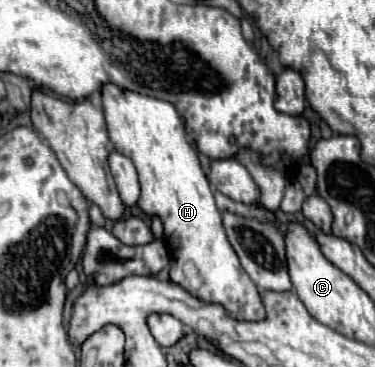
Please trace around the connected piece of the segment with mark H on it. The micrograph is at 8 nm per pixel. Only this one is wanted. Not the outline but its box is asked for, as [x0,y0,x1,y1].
[101,84,265,322]

